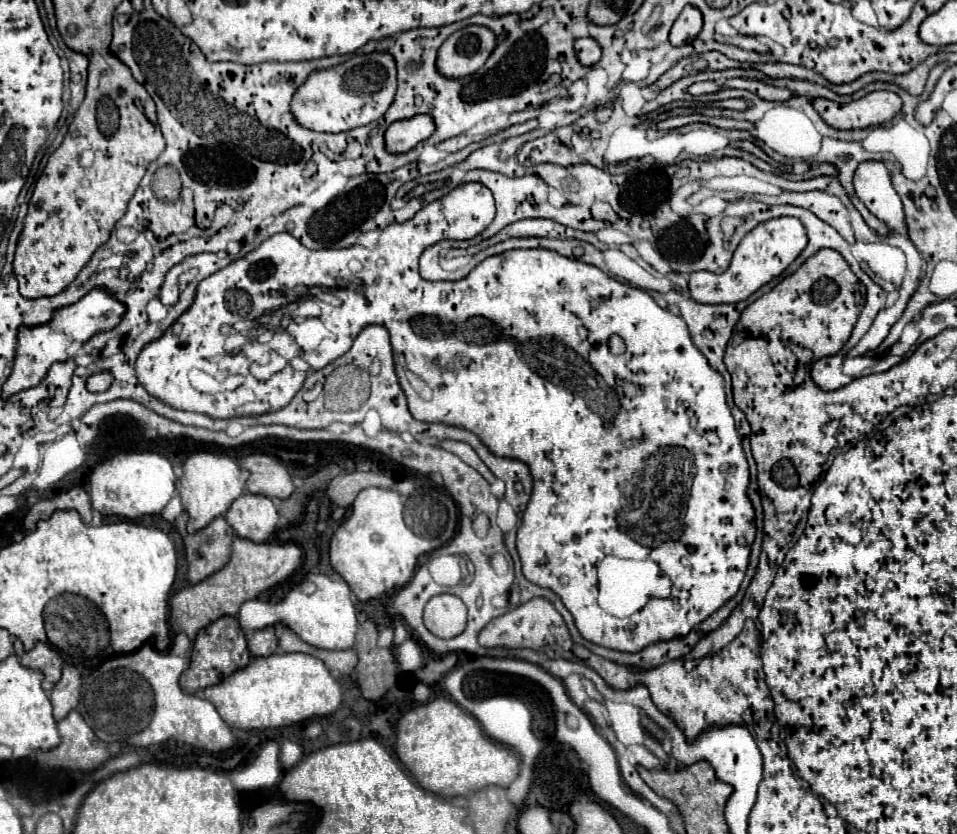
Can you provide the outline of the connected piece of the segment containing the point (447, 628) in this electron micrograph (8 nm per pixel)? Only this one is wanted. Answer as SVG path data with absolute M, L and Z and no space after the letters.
M452 593L435 595L426 603L424 625L436 637L450 639L463 632L463 619L467 619L464 601Z

